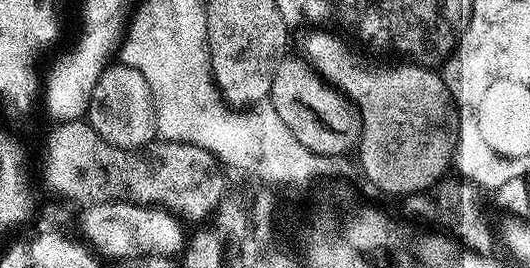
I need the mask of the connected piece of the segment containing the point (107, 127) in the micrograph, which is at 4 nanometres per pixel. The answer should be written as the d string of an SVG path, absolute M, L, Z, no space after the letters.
M138 71L126 73L126 85L122 85L120 74L110 74L103 74L102 81L97 83L90 98L90 107L86 114L89 125L109 144L130 150L145 148L158 135L158 122L155 120L150 86Z

